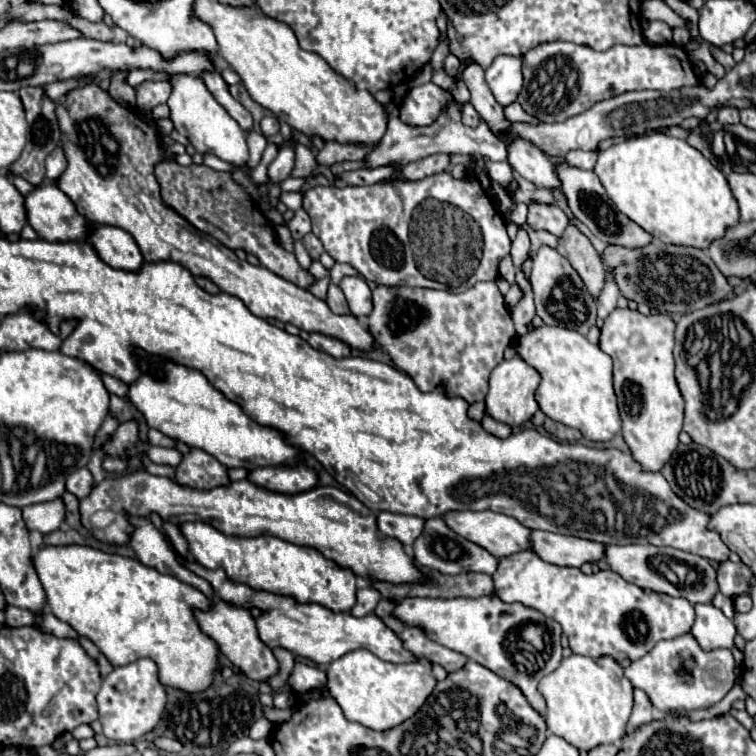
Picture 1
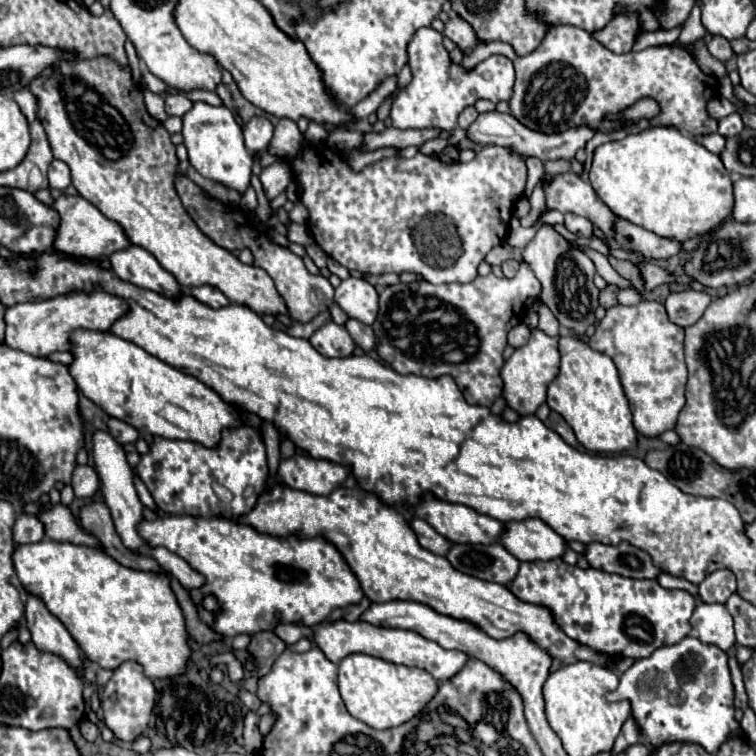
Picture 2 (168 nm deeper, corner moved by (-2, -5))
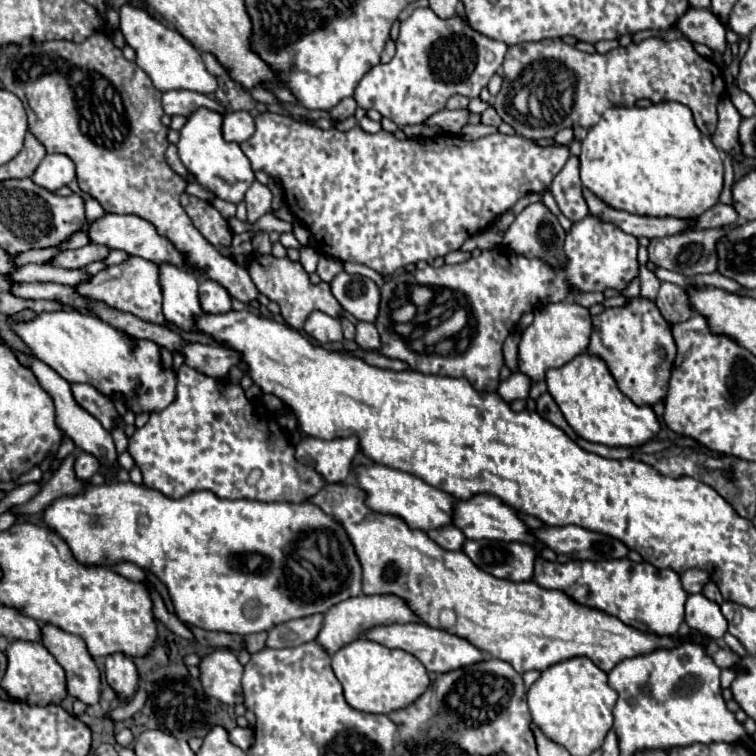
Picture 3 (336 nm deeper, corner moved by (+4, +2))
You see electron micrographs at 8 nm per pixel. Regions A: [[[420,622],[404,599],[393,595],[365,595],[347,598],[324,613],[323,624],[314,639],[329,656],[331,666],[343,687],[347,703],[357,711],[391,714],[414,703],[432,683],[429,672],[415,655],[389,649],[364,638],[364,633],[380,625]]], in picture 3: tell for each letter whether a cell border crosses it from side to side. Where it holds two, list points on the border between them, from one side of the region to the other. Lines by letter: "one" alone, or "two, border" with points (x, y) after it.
A: two, border (363, 638), (344, 644), (331, 656)

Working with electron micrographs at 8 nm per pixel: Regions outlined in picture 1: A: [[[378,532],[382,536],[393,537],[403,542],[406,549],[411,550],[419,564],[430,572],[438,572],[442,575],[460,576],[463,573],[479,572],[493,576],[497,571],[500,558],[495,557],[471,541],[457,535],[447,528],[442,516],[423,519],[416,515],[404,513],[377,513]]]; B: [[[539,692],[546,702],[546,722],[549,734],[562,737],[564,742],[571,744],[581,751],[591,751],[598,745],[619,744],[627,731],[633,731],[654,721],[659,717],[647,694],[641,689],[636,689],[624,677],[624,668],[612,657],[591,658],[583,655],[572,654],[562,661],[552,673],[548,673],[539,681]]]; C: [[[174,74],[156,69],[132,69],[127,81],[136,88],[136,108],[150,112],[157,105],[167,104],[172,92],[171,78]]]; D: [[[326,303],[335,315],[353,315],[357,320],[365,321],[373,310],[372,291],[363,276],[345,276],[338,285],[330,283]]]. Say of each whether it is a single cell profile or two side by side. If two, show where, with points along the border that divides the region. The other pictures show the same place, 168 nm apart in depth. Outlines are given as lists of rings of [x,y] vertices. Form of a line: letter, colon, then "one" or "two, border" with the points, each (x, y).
A: two, border (426, 520), (420, 534), (412, 543), (410, 549)
B: two, border (634, 690), (632, 709), (626, 722), (625, 728), (627, 730)
C: two, border (169, 81), (144, 81), (136, 88)
D: two, border (338, 285), (345, 300), (352, 314)

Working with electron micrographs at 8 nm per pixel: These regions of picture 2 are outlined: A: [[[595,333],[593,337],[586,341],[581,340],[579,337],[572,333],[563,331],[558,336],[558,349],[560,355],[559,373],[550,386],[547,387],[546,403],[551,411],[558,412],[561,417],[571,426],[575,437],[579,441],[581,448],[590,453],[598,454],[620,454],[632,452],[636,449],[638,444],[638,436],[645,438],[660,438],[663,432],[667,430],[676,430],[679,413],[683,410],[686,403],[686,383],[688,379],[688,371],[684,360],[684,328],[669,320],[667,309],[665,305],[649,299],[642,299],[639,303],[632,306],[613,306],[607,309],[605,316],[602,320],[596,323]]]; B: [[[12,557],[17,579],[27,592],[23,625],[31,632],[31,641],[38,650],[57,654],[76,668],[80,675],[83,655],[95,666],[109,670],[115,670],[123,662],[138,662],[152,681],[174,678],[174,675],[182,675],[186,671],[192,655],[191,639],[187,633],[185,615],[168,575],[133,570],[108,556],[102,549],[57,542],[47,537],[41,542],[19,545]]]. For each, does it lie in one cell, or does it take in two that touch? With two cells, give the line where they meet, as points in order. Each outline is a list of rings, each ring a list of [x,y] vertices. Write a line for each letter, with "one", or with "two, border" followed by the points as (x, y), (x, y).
A: two, border (587, 340), (594, 349), (604, 353), (614, 363), (631, 411), (632, 426), (638, 435)
B: two, border (27, 593), (34, 593), (40, 599), (66, 629), (83, 654)

